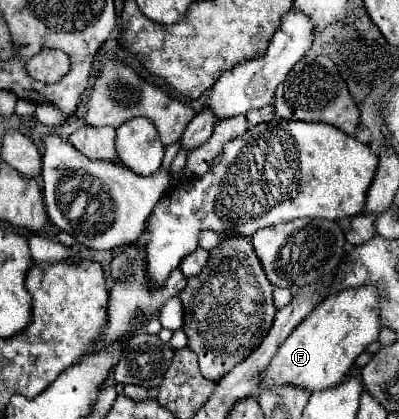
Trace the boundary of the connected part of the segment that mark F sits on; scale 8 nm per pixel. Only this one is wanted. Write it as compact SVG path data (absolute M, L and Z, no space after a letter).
M363 286L363 288L349 288L343 290L335 296L327 296L325 300L321 300L313 312L289 334L289 338L279 346L277 354L273 356L271 364L261 372L261 384L259 388L275 388L275 386L297 386L301 390L307 392L315 392L315 390L327 390L337 386L341 380L347 378L347 372L351 370L355 358L371 344L379 338L379 330L381 330L381 322L379 322L379 298L377 298L377 290L373 286Z

